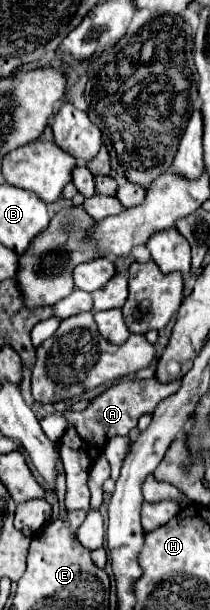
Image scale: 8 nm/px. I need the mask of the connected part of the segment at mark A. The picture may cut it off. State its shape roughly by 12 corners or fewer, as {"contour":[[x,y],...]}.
{"contour":[[124,379],[64,411],[68,511],[86,509],[92,459],[180,383]]}

